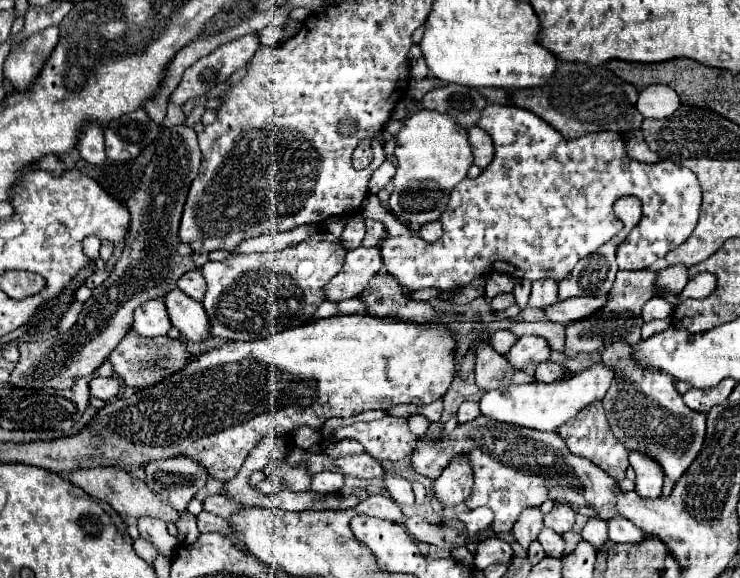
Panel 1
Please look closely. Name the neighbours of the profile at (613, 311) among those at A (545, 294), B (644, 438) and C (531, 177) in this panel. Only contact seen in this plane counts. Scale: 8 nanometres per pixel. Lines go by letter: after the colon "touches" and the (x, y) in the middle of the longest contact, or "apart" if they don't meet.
A: apart
B: touches (619, 341)
C: touches (633, 270)

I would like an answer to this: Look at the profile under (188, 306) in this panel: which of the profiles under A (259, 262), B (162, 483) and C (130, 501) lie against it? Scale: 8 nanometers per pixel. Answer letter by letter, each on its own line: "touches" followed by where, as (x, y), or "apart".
A: touches (207, 318)
B: apart
C: apart

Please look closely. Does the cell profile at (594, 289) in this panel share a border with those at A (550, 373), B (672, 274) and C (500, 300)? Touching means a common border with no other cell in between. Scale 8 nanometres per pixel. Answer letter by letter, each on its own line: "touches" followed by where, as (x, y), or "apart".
A: apart
B: apart
C: apart

